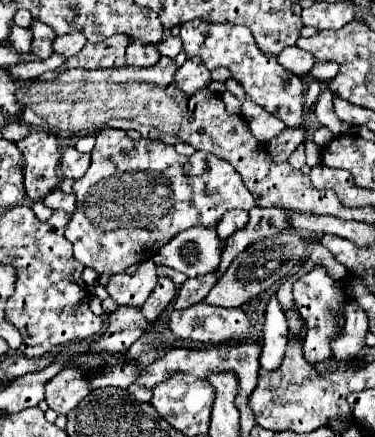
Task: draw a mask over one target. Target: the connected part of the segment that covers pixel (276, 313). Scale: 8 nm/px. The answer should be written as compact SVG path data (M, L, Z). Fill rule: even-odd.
M271 296L265 306L265 324L263 324L263 340L261 340L261 368L275 370L281 366L285 348L287 348L287 318L277 302L277 296Z

